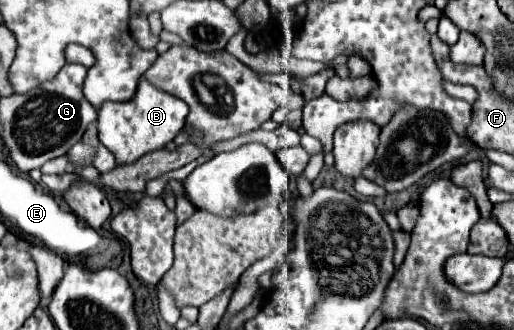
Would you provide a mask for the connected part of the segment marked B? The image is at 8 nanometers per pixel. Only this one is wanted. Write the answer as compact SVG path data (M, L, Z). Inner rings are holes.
M142 77L132 101L124 101L124 103L106 101L98 109L96 127L100 141L114 153L116 165L128 165L138 161L146 153L164 149L170 141L174 141L178 131L182 131L186 123L186 115L188 115L188 105L182 99L156 89Z

